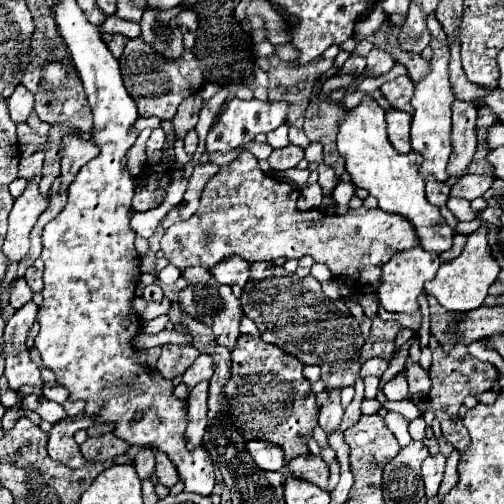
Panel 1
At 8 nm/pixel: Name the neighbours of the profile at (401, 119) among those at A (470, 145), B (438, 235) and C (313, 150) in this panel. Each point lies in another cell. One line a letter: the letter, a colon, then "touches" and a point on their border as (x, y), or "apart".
A: apart
B: touches (390, 141)
C: apart

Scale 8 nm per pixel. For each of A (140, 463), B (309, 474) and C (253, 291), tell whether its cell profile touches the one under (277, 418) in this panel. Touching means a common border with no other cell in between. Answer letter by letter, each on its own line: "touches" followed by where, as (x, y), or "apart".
A: apart
B: touches (296, 457)
C: touches (282, 350)

